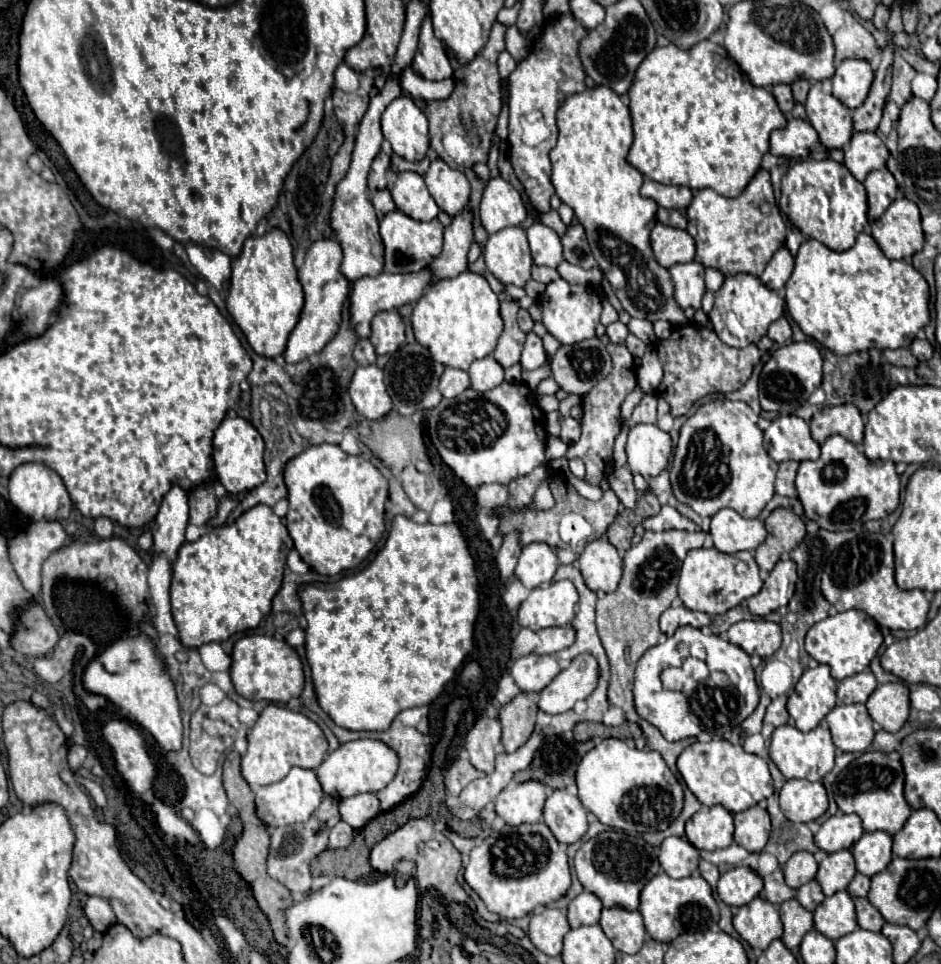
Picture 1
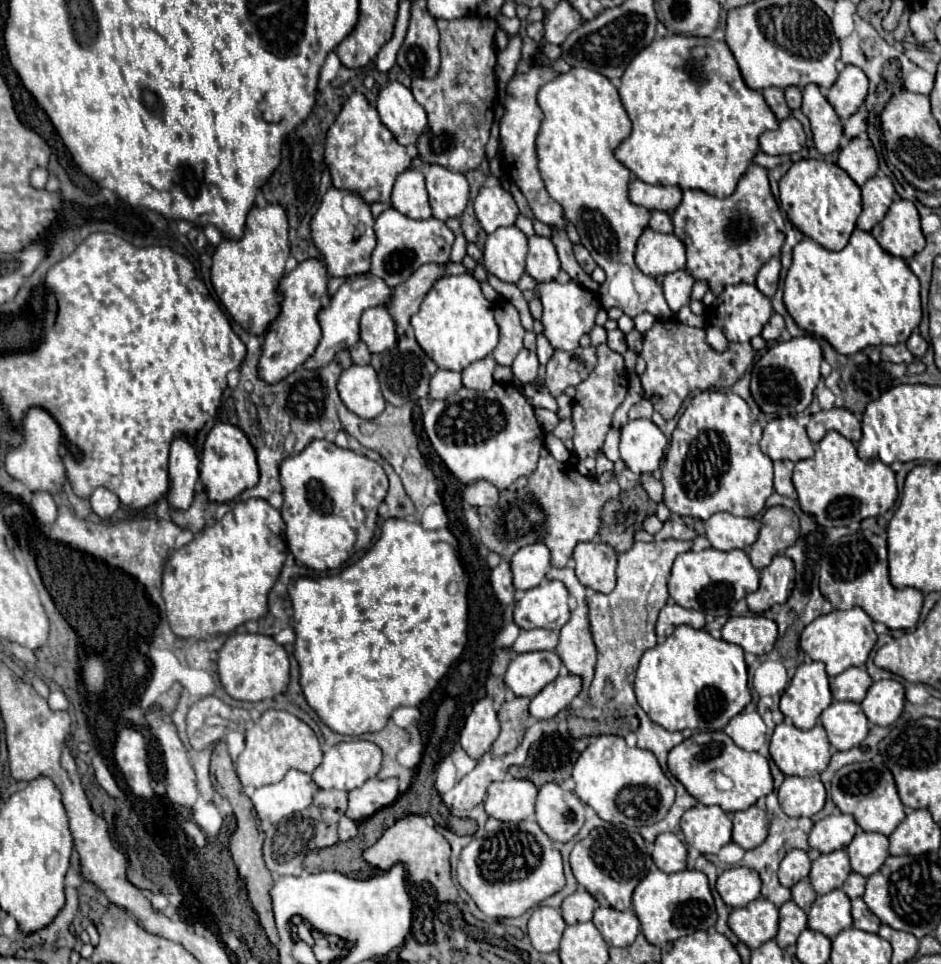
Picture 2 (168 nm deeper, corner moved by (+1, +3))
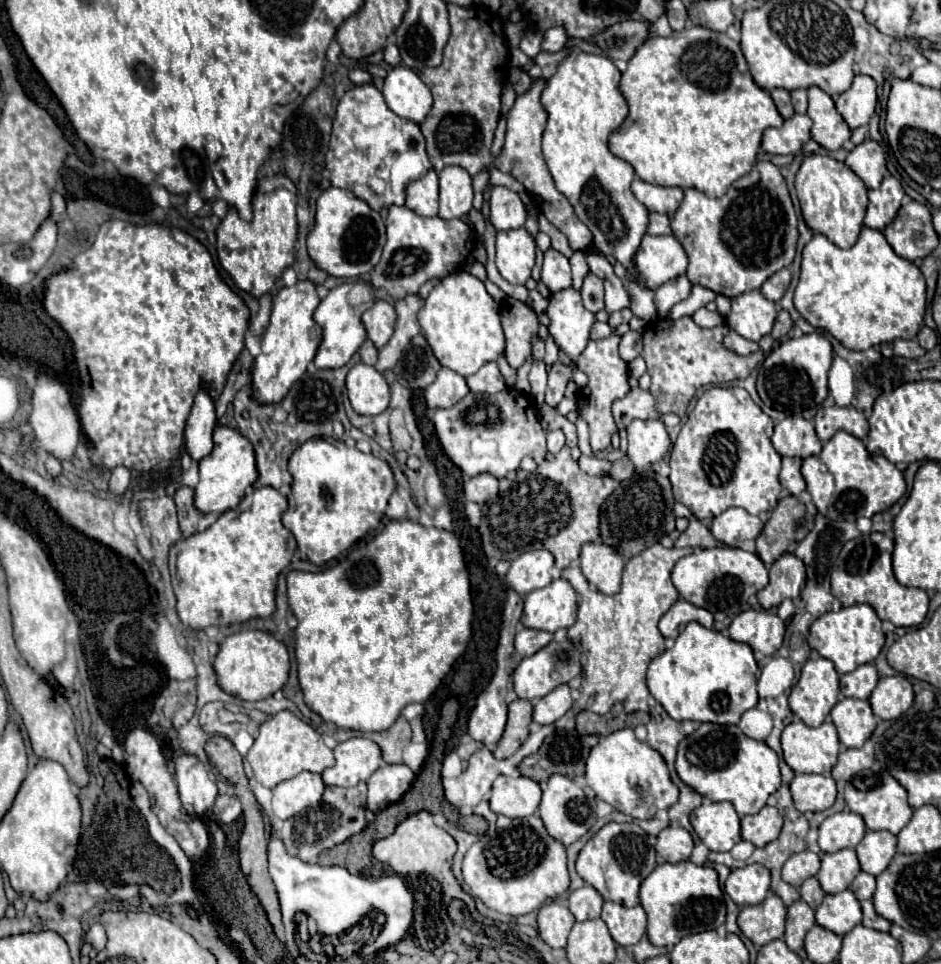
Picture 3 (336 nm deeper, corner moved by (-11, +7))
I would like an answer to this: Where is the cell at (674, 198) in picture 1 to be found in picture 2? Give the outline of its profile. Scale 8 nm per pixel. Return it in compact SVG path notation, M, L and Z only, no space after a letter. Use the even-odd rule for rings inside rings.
M633 178L629 184L629 200L649 210L663 210L671 214L681 204L681 198L683 192L679 186L653 186L639 178Z

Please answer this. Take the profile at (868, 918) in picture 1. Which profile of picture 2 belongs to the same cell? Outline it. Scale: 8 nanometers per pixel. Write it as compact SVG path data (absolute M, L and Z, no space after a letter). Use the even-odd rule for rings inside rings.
M853 898L851 900L851 914L853 914L853 926L865 932L877 932L881 922L879 918L867 908L867 904L861 898Z

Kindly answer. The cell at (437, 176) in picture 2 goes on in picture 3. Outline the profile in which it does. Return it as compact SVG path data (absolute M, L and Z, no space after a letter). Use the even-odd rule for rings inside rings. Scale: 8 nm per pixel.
M445 166L439 174L439 218L453 220L473 208L473 186L467 170Z

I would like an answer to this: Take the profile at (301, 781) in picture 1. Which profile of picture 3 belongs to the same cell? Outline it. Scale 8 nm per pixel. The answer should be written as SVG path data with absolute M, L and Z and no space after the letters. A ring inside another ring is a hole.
M301 772L295 778L289 778L273 788L271 810L277 818L287 820L295 816L299 810L317 804L323 796L325 784L319 774Z

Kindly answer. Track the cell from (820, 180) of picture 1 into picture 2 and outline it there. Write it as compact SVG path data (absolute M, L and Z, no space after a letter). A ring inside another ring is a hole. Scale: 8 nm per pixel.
M799 160L779 180L779 202L787 218L805 236L827 250L843 250L861 216L861 188L837 164L825 160Z

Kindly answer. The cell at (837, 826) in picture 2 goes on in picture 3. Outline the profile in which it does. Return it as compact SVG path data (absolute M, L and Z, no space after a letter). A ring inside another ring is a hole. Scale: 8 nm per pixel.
M837 812L827 816L819 826L821 852L837 852L843 848L855 848L865 836L867 828L859 814Z

